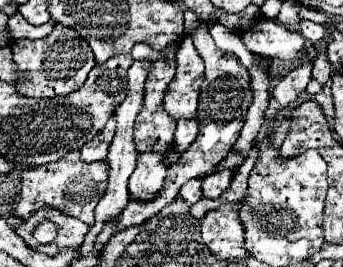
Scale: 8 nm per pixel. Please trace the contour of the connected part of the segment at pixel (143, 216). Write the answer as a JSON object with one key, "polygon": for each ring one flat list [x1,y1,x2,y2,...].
{"polygon":[[201,27,199,31,195,31,193,43,205,63,205,81,203,81,201,95,199,95,199,115,197,115,199,123,201,123,199,139,195,139,195,145,191,145,189,151,183,153,179,157,179,161,169,167,167,179,163,183,163,191,155,197,155,201,151,201,151,203,129,201,129,205,123,209,123,215,119,215,119,221,107,223,107,227,103,229,103,235,99,235,99,243,107,243,111,239,111,235,115,235,115,231,123,231,135,223,145,223,147,219,157,215,163,207,167,207,177,197,183,183,187,183,189,179,195,179,199,175,211,173,215,169,215,165,227,157,227,153,233,149,235,141,239,139,239,131,243,129,243,117,247,115,247,107,251,105,249,73,233,53,225,53,215,47,207,29]]}

